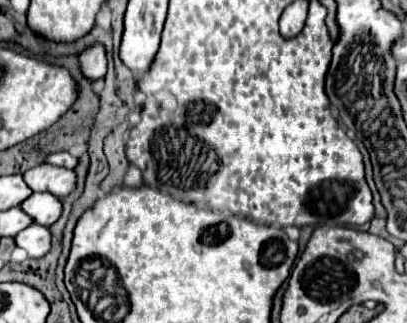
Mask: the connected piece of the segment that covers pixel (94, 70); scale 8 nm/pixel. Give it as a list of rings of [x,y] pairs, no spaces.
[[[95,43],[95,45],[87,47],[87,49],[79,55],[79,63],[81,63],[83,75],[87,75],[89,79],[103,79],[105,73],[107,73],[105,45]]]

